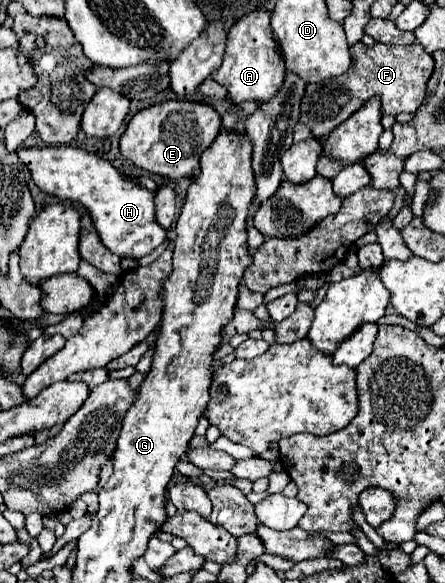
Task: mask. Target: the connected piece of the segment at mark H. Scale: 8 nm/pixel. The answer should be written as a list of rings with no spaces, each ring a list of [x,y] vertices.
[[[32,146],[18,148],[16,154],[40,190],[84,206],[102,244],[120,258],[138,260],[166,240],[166,230],[154,220],[154,192],[142,188],[136,180],[124,178],[108,160],[72,146]]]

